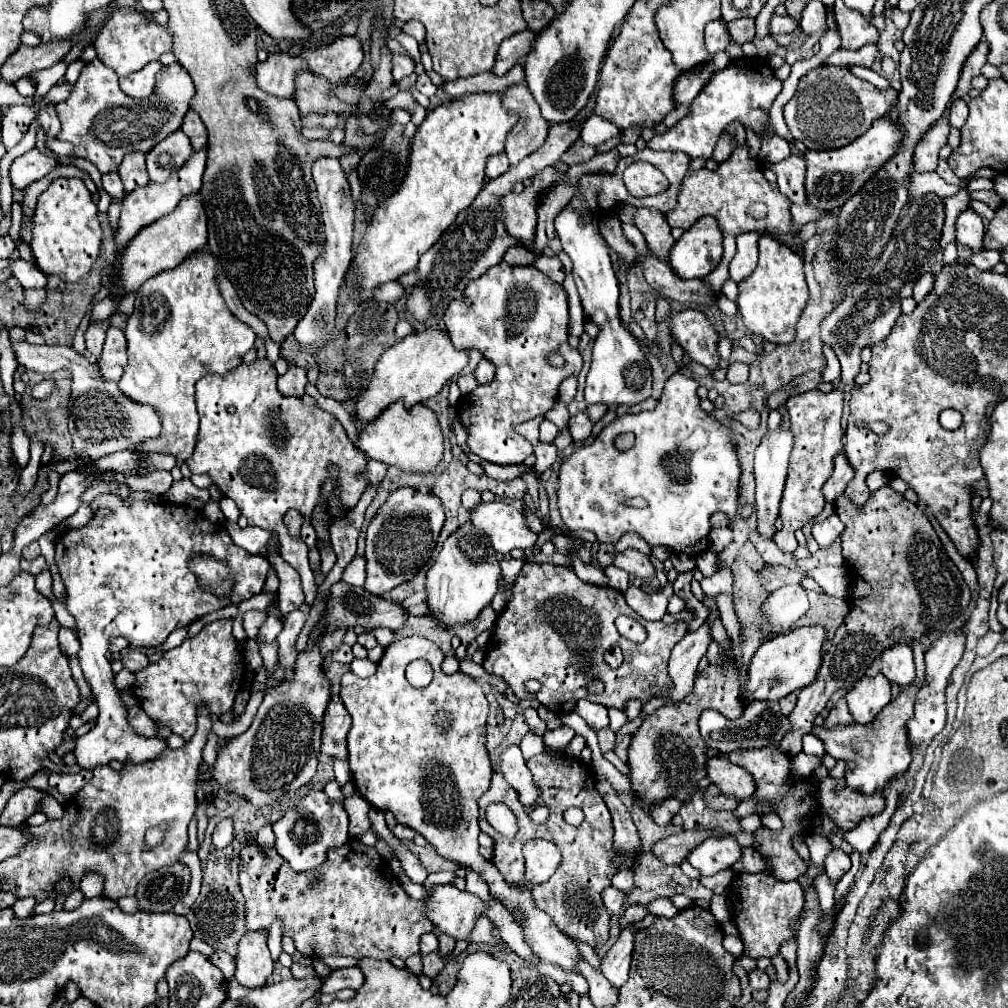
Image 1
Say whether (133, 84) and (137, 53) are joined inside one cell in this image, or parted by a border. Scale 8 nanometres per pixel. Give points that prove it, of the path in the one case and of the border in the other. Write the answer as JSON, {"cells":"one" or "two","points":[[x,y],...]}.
{"cells":"two","points":[[119,77],[128,76],[130,73],[139,71],[151,62],[159,61]]}

